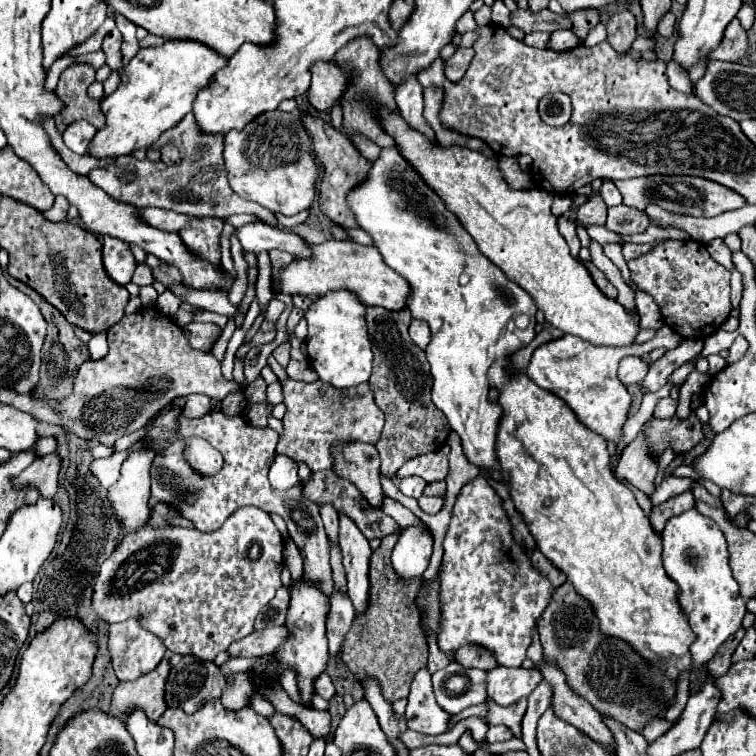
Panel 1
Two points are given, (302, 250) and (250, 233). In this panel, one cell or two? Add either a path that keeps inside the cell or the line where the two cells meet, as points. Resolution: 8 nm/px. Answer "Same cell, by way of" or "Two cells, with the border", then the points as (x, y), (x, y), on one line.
Same cell, by way of (289, 239)

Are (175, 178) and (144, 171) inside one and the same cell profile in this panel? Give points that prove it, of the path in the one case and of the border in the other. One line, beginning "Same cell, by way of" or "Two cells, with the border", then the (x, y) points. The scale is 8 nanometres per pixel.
Same cell, by way of (158, 177)

